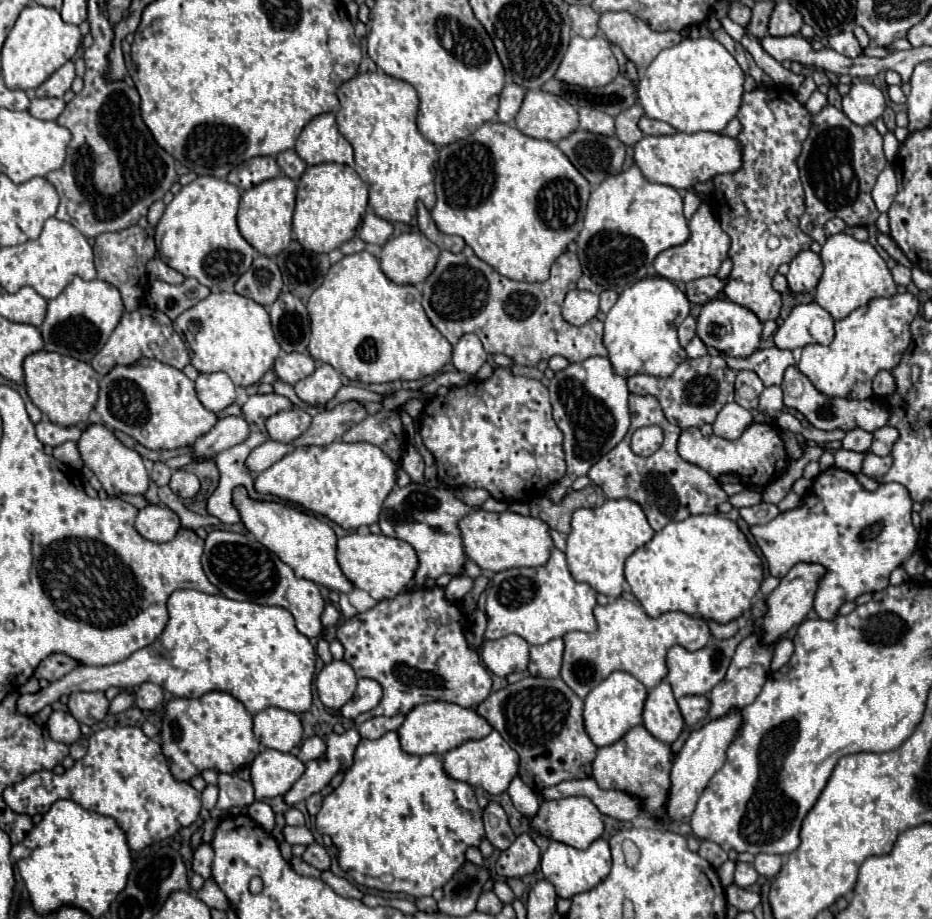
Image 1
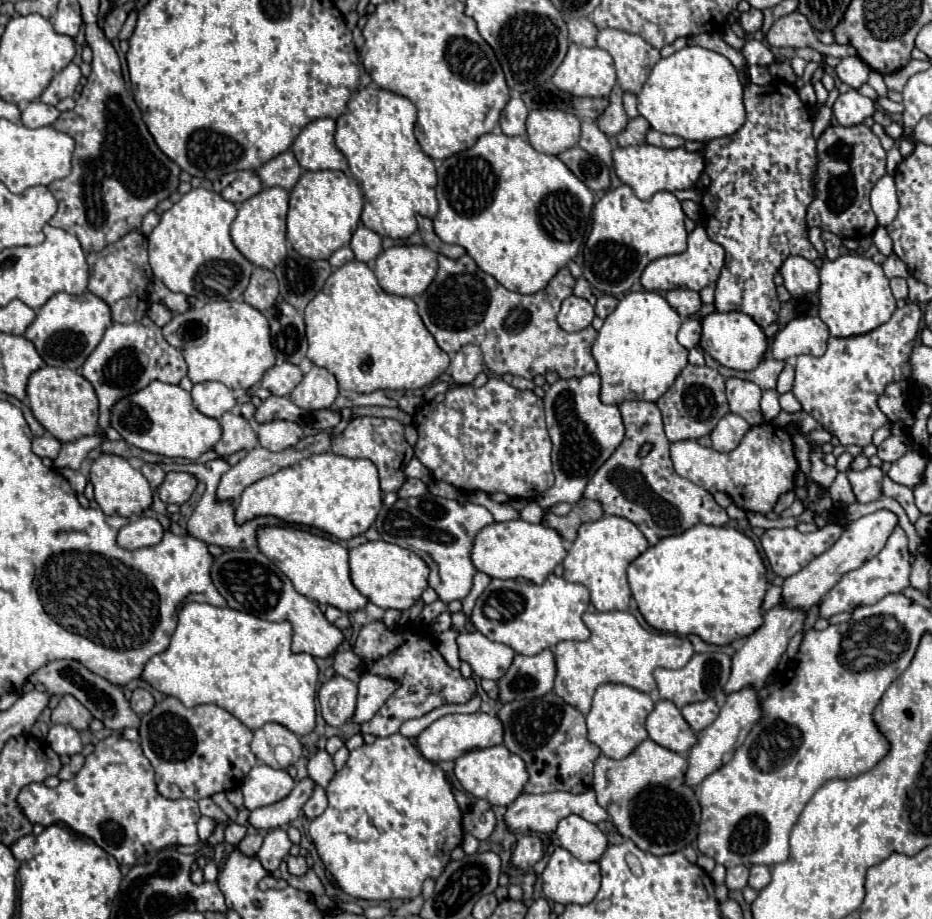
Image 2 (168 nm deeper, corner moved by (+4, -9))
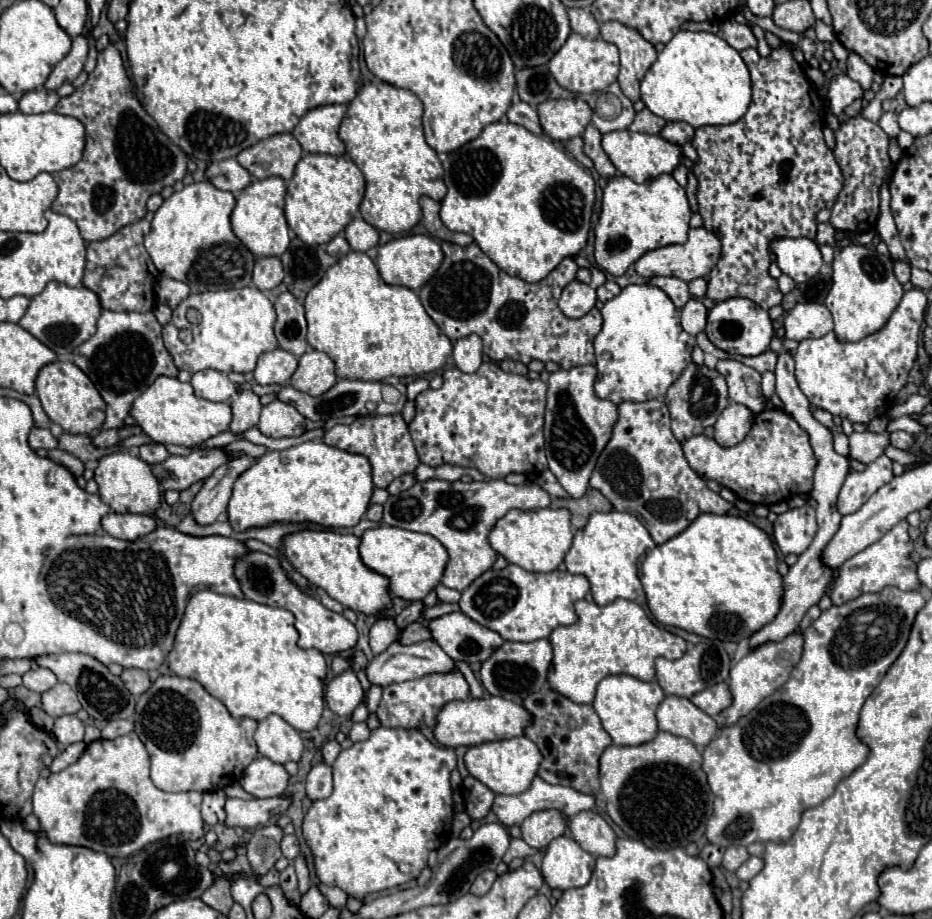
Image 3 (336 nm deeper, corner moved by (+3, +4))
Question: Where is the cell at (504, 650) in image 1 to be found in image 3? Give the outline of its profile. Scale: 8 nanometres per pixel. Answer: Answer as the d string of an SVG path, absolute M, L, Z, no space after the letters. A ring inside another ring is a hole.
M462 611L430 621L430 631L434 641L454 661L460 659L466 663L484 663L496 649L504 645L504 639L496 631L472 621Z

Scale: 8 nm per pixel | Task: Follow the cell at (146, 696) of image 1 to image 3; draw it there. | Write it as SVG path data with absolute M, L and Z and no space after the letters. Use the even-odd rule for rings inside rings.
M124 669L122 671L122 675L120 675L120 679L124 681L124 685L126 685L126 689L132 693L132 695L142 695L142 693L146 693L148 689L150 689L150 677L148 677L148 673L146 671L142 671L142 669Z

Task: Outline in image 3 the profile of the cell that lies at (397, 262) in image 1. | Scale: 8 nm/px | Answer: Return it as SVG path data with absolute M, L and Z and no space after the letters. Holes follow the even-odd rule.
M406 235L406 237L392 239L386 245L378 247L376 267L388 285L402 285L408 289L420 289L428 281L428 277L432 277L432 273L436 273L442 257L444 257L442 249L440 249L438 241L434 241L432 237L428 237L428 235Z

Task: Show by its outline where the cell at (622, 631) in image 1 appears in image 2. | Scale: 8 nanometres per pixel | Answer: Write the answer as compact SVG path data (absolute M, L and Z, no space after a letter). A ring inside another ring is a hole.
M585 612L583 622L591 632L585 642L559 642L551 650L557 662L553 690L581 714L591 710L591 700L597 686L605 682L619 682L649 694L655 690L655 668L683 668L693 656L693 646L687 638L645 630L631 612Z

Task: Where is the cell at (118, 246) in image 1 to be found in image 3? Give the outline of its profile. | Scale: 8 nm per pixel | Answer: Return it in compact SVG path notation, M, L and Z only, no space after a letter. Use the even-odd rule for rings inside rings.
M140 219L132 225L122 227L104 241L88 243L86 271L82 285L98 293L102 307L110 311L138 311L146 313L154 307L154 281L156 267L144 249L144 235L150 231L150 223Z

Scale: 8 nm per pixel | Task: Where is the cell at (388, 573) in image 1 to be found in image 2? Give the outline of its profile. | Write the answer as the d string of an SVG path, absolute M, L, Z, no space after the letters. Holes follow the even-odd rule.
M383 540L367 541L353 550L349 550L349 566L351 580L355 588L369 598L369 602L379 608L395 608L407 610L411 608L423 594L427 584L427 564L411 550L401 548L397 544L389 544Z

